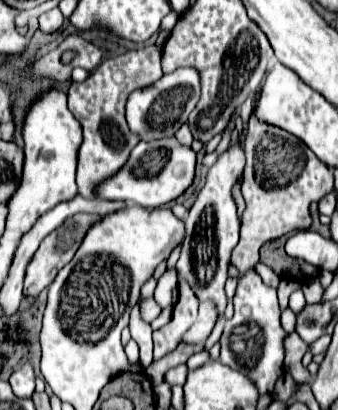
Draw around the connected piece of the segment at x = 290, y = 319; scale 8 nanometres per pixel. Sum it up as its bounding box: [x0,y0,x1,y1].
[281,308,296,333]

